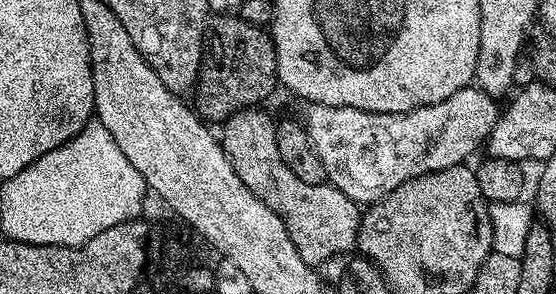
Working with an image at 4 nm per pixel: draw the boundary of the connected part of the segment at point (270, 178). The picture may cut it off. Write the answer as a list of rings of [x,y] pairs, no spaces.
[[[263,108],[238,110],[233,116],[226,118],[221,129],[223,151],[227,153],[237,176],[241,176],[241,184],[245,184],[245,188],[249,188],[249,192],[253,192],[257,200],[273,208],[273,212],[277,212],[281,220],[285,220],[285,228],[297,252],[301,252],[301,260],[305,260],[305,264],[319,268],[322,267],[322,262],[329,261],[335,253],[343,254],[346,250],[356,249],[359,240],[360,203],[349,200],[345,192],[341,192],[333,184],[305,184],[299,177],[293,176],[293,172],[289,172],[285,160],[281,160],[281,152],[277,152],[277,122],[274,117],[271,119]]]

